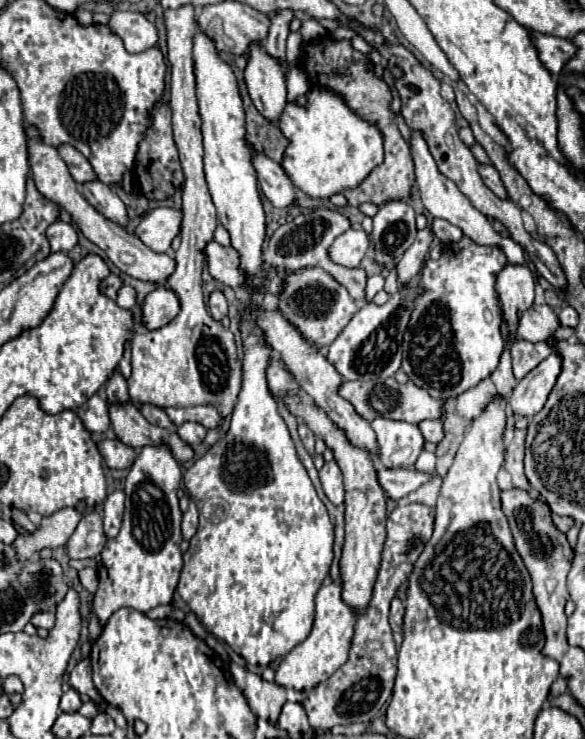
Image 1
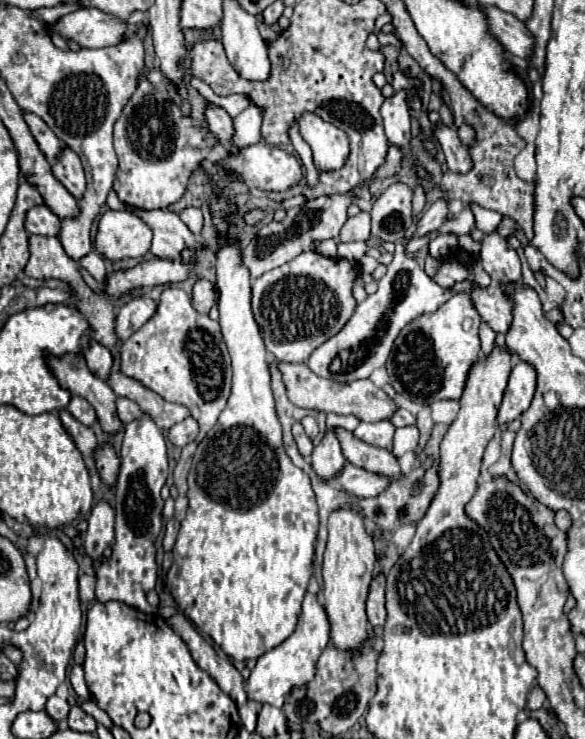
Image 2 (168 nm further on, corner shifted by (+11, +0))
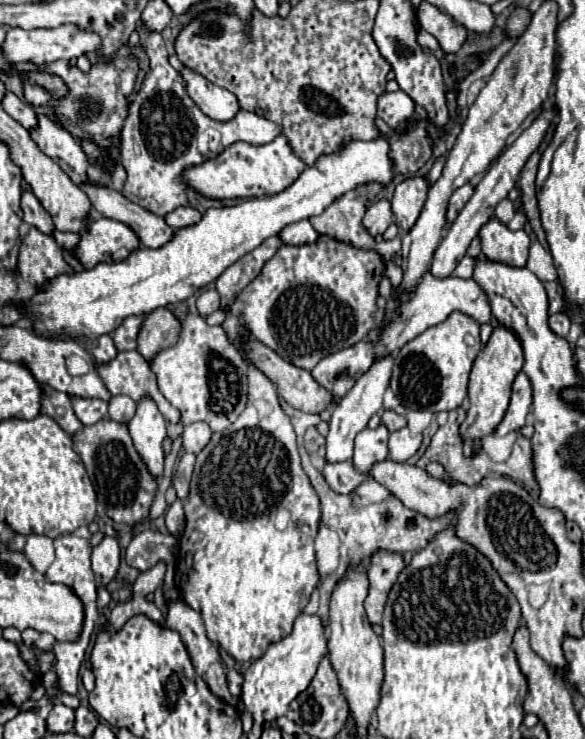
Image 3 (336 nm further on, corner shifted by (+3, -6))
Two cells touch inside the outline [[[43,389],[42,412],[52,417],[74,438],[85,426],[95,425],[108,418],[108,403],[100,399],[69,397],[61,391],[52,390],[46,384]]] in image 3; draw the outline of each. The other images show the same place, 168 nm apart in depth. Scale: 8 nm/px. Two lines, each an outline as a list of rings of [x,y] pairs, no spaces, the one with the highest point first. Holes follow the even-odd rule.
[[[41,384],[41,386],[43,389],[41,414],[52,417],[72,438],[77,433],[82,432],[85,425],[76,417],[69,395],[65,395],[61,391],[52,390],[46,384]]]
[[[71,397],[72,408],[76,417],[85,426],[95,425],[108,418],[108,403],[100,399]]]

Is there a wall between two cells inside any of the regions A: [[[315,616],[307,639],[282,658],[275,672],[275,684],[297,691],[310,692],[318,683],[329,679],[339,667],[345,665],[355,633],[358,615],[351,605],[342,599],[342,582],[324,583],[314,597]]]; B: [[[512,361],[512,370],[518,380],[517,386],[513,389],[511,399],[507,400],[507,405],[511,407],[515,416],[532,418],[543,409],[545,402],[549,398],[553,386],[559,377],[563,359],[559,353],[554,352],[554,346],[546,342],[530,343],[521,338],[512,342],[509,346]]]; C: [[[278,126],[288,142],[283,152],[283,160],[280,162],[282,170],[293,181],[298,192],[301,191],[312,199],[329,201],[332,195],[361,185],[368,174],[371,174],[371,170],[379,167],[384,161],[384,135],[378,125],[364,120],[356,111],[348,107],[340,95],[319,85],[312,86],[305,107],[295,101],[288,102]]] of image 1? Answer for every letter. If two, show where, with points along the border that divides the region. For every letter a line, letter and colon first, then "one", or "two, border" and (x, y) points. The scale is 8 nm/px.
A: one
B: two, border (554, 352), (551, 352), (541, 360), (518, 381)
C: one

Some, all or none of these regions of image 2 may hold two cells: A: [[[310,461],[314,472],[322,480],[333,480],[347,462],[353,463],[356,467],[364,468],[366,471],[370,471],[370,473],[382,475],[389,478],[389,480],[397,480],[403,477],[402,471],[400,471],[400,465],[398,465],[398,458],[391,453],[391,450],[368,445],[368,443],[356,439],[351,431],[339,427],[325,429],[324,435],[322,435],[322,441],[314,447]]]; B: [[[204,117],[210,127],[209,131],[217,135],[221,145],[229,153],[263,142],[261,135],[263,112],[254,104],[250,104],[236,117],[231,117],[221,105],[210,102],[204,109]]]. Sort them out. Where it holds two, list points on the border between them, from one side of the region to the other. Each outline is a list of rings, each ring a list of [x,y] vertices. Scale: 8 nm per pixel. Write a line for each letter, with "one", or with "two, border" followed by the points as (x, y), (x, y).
A: two, border (335, 428), (342, 453), (347, 461)
B: two, border (233, 117), (233, 132), (230, 139), (238, 148)

